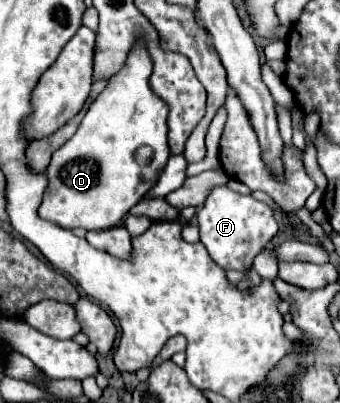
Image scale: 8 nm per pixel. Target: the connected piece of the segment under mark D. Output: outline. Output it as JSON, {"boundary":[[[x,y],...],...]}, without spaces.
{"boundary":[[[140,43],[130,51],[124,69],[116,75],[108,87],[96,97],[96,101],[86,111],[84,119],[78,125],[78,131],[70,141],[66,141],[54,155],[46,169],[48,187],[44,191],[42,205],[38,215],[46,221],[52,221],[64,229],[84,227],[86,231],[100,231],[120,225],[126,213],[144,197],[144,193],[158,181],[160,171],[164,169],[170,149],[168,149],[168,125],[166,115],[168,107],[156,97],[148,87],[148,77],[152,73],[152,59]]]}

